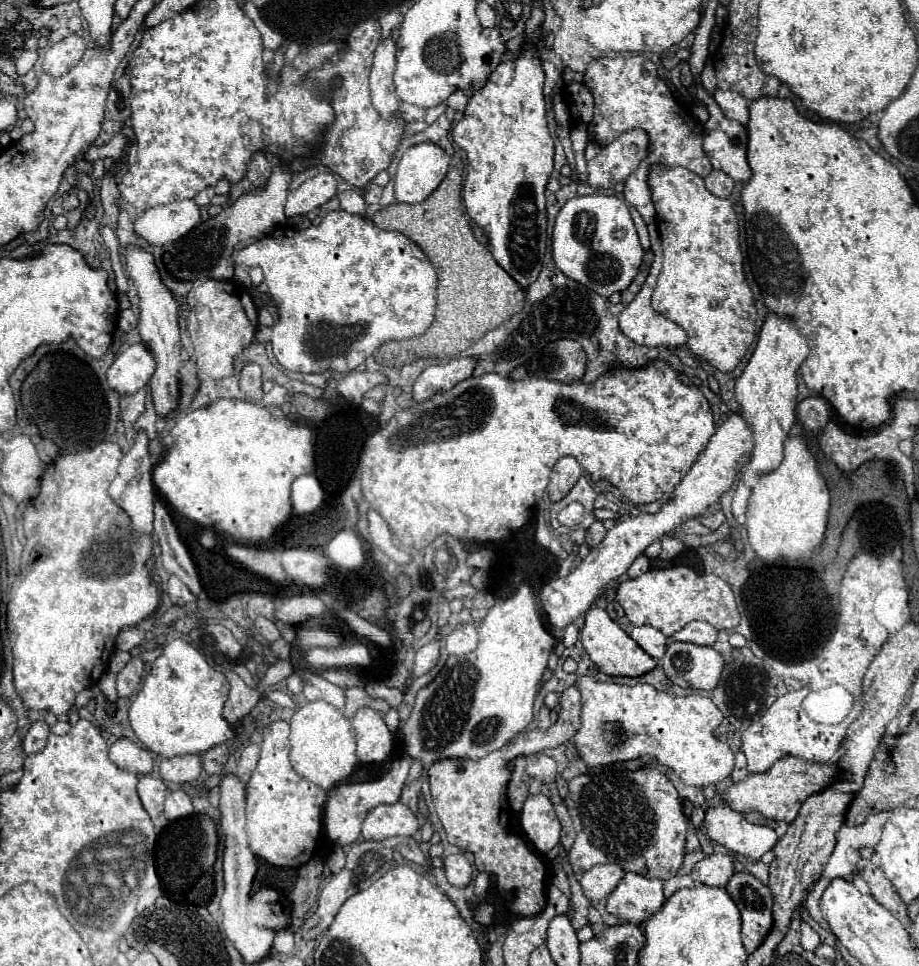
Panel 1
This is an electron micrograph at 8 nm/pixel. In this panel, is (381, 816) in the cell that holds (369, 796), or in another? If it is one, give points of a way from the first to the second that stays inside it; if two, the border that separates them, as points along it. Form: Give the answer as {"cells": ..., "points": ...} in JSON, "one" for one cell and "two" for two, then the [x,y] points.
{"cells":"two","points":[[362,839],[362,825],[367,814],[373,808],[377,808],[377,806],[395,804],[395,802],[399,801]]}

